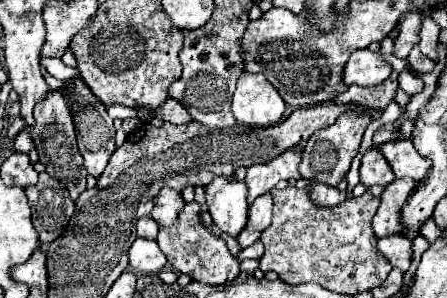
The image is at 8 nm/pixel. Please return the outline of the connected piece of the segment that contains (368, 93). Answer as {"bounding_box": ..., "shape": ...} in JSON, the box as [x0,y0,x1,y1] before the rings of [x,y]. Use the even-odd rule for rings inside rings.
{"bounding_box":[333,71,399,109],"shape":[[[393,71],[389,79],[385,79],[381,85],[371,89],[351,85],[343,95],[337,95],[333,103],[359,103],[369,109],[385,109],[393,101],[393,95],[397,89],[397,77],[399,73]]]}

